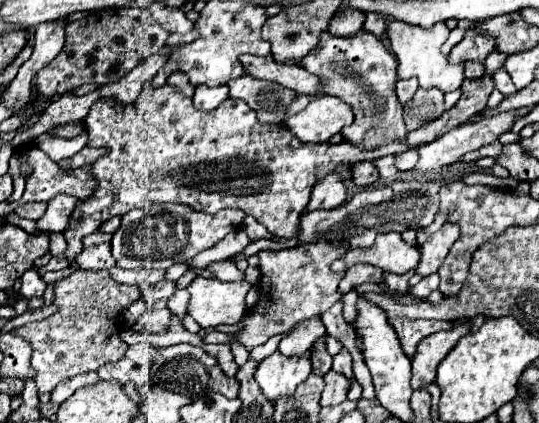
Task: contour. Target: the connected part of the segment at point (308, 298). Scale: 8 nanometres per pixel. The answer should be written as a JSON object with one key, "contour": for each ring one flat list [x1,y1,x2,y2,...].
{"contour":[[326,242,302,244,288,250,260,250,260,300,254,308,244,316,244,330,238,332,238,342,248,350,264,344,270,336,282,334,294,324,312,318,320,312,326,312,332,304,336,304,342,296,338,294,338,282,344,272,332,272,330,264,342,258,346,250,332,248]]}

